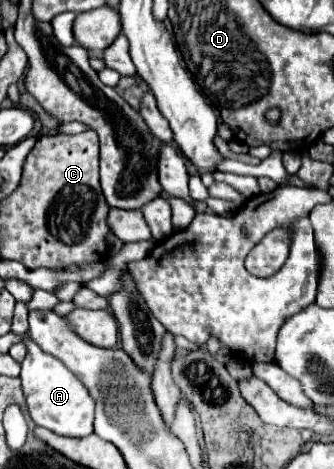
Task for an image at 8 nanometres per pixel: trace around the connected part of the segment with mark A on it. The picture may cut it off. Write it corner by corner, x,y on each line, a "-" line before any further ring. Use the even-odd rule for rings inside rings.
24,339
28,353
22,361
22,389
26,397
26,405
30,411
30,417
34,419
36,425
46,427
58,435
66,437
86,437
90,435
92,423
94,423
94,399
86,391
86,387
76,379
62,361
58,361
52,355
46,355
36,343
30,339

